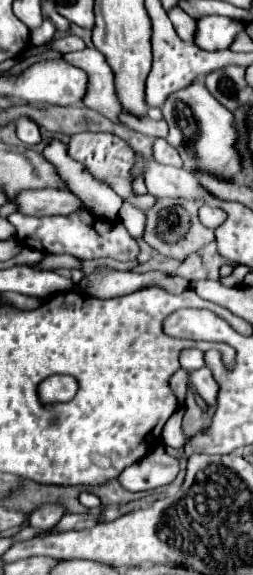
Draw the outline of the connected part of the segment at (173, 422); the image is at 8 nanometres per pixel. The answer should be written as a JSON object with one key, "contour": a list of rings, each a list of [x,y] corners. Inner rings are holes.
{"contour":[[[182,409],[174,411],[174,415],[168,419],[168,423],[166,423],[164,429],[162,429],[162,441],[164,441],[166,445],[170,445],[170,447],[184,447],[184,443],[188,441],[188,439],[184,437],[184,433],[182,433],[182,427],[180,427],[182,415],[184,415]]]}

